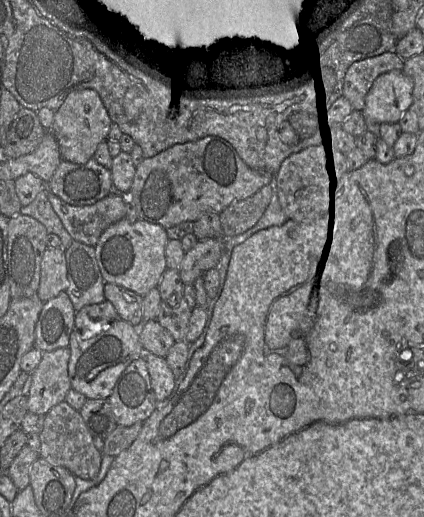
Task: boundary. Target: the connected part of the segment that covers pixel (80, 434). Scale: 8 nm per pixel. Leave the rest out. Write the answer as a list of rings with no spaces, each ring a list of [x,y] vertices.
[[[65,400],[45,415],[44,428],[40,436],[40,457],[52,465],[68,469],[74,476],[82,479],[93,479],[97,476],[103,453],[94,445],[94,437],[86,426],[81,413],[71,407]]]

